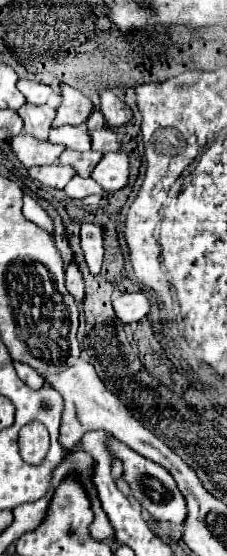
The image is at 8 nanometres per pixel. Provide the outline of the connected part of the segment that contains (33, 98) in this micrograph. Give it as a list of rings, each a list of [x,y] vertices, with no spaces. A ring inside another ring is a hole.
[[[21,79],[17,83],[19,91],[27,97],[29,103],[35,103],[35,105],[43,105],[47,103],[49,95],[51,95],[51,87],[43,83],[35,83],[35,81],[27,81],[27,79]]]

